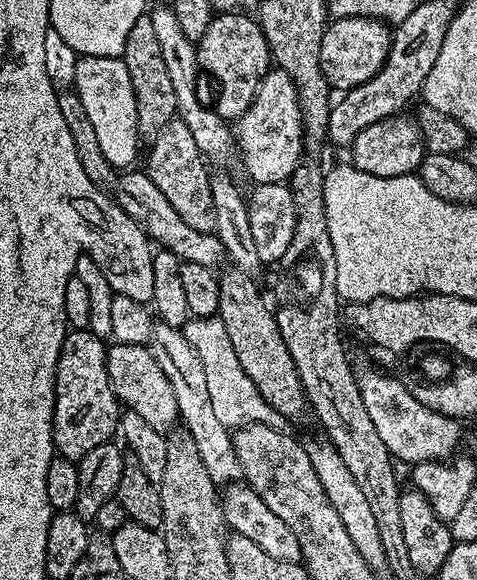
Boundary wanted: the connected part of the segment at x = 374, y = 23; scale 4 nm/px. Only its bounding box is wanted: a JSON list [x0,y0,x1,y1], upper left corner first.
[320,16,391,94]

